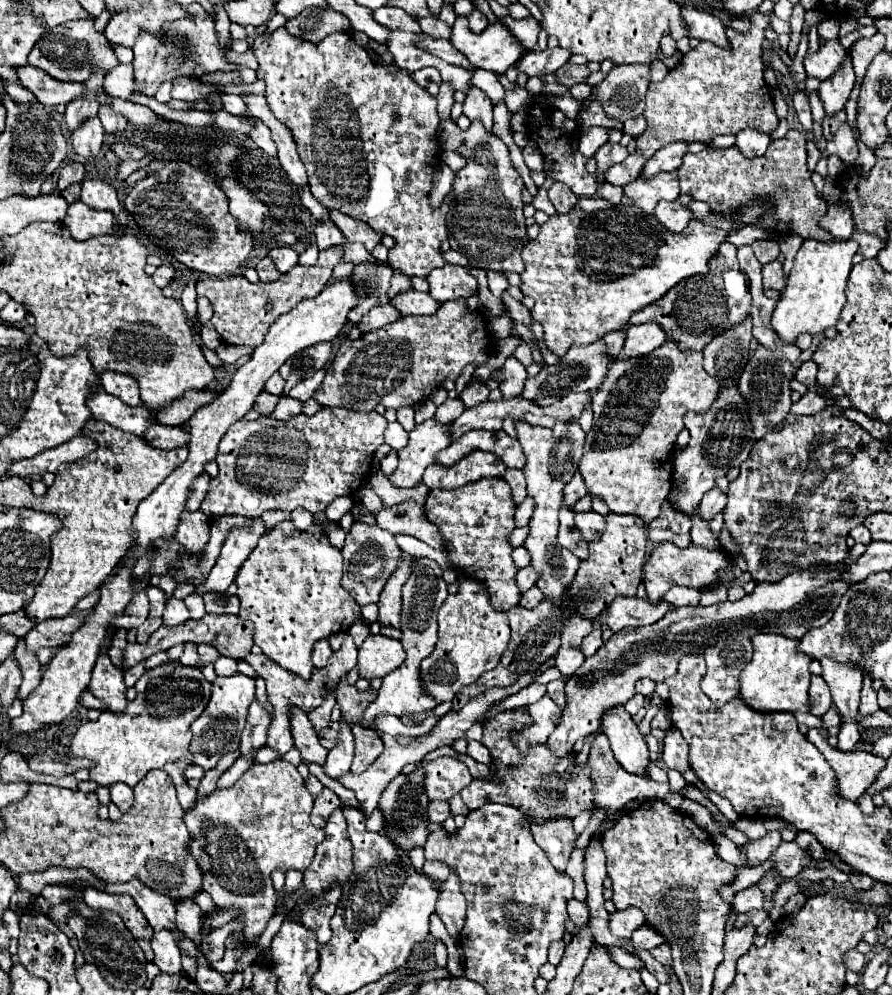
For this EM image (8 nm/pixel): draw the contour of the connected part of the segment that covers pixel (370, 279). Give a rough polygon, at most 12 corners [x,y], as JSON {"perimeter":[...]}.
{"perimeter":[[355,265],[351,281],[361,303],[349,313],[357,325],[373,307],[389,303],[391,265]]}

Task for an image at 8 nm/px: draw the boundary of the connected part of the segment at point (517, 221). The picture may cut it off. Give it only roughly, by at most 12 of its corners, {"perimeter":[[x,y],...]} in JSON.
{"perimeter":[[439,123],[455,171],[447,241],[471,265],[521,273],[527,241],[507,145]]}

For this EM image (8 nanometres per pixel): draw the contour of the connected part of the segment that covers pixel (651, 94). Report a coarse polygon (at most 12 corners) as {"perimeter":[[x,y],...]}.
{"perimeter":[[769,21],[725,27],[647,91],[637,151],[609,167],[627,185],[673,141],[707,143],[779,117],[763,81]]}

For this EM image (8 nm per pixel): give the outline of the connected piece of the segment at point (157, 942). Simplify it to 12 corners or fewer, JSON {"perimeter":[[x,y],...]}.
{"perimeter":[[171,931],[151,939],[161,973],[181,971],[181,951]]}

